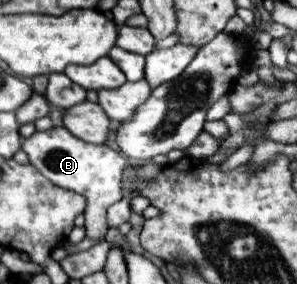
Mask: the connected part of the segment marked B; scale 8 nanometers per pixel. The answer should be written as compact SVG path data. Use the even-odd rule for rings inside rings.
M51 128L45 132L35 132L31 138L23 140L25 154L29 162L45 174L53 184L73 190L87 198L85 208L85 238L89 240L105 240L107 234L107 208L121 200L121 168L131 162L125 160L119 152L111 150L105 144L87 144L65 128Z

